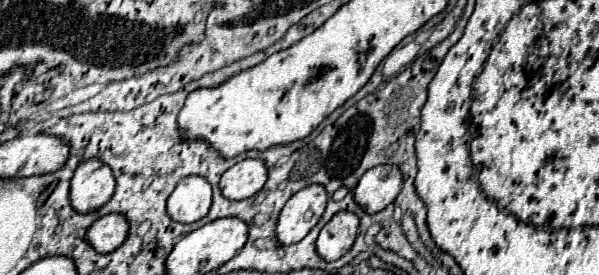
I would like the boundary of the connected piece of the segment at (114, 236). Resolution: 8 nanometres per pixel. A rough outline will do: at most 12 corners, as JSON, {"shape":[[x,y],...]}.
{"shape":[[110,213],[88,227],[84,239],[110,253],[128,235],[124,215]]}

